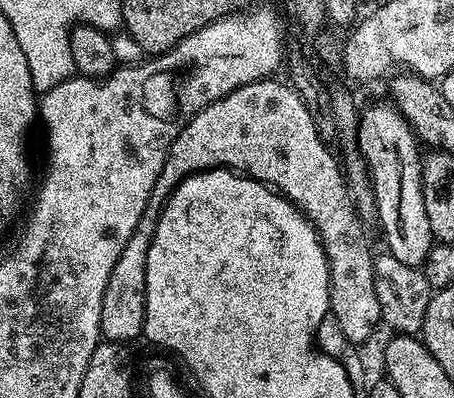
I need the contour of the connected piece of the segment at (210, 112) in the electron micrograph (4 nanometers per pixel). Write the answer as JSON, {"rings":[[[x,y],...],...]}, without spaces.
{"rings":[[[273,77],[260,79],[257,83],[248,83],[245,87],[235,89],[224,95],[219,101],[207,105],[188,123],[175,137],[169,147],[169,155],[165,158],[163,169],[155,181],[155,189],[151,189],[151,197],[147,201],[147,209],[123,253],[119,253],[119,261],[115,261],[115,269],[111,269],[111,277],[107,281],[107,289],[103,293],[103,313],[101,314],[101,333],[108,342],[132,344],[132,339],[141,339],[145,330],[145,290],[147,289],[147,249],[153,240],[157,228],[157,218],[171,192],[180,185],[186,175],[196,171],[211,171],[215,167],[224,167],[267,183],[274,191],[290,199],[296,207],[300,207],[308,219],[313,222],[317,236],[329,259],[331,272],[331,313],[335,321],[339,321],[347,341],[364,345],[373,335],[373,330],[382,322],[380,303],[376,297],[376,273],[374,271],[375,255],[369,252],[369,243],[365,240],[365,231],[361,228],[354,198],[349,193],[349,185],[345,180],[338,160],[328,151],[327,143],[321,137],[317,123],[313,119],[308,105],[304,103],[299,91],[288,82],[276,83]]]}

